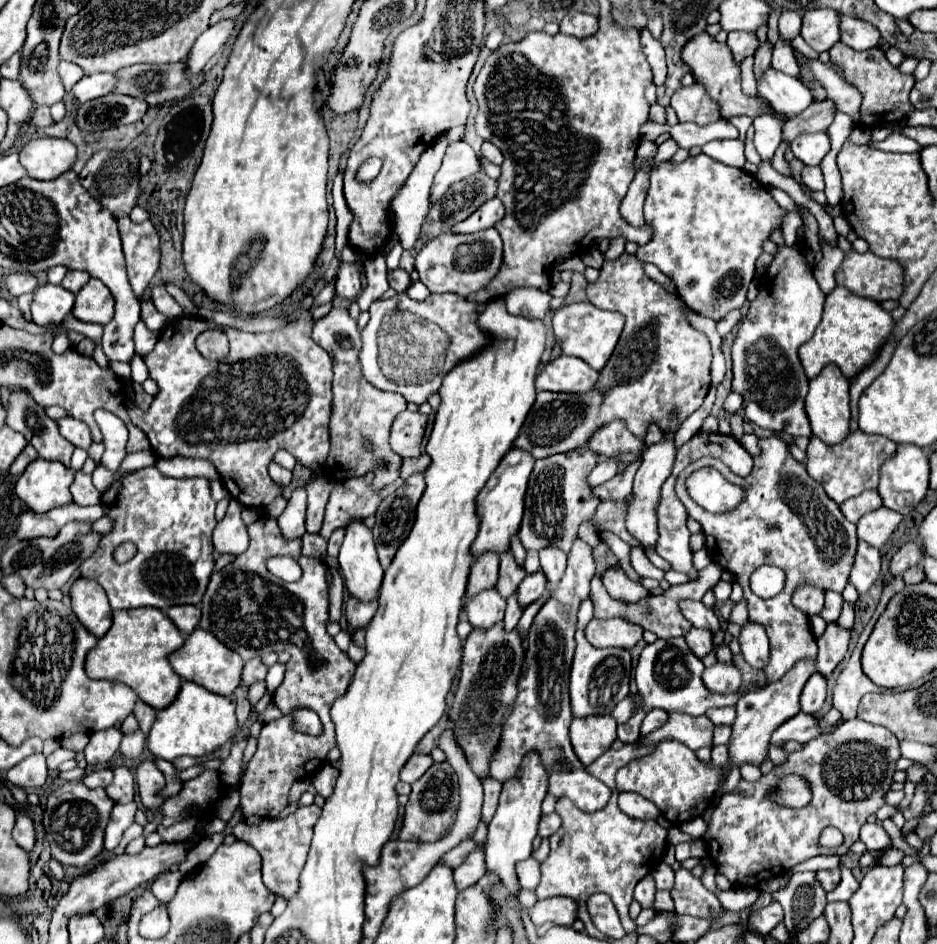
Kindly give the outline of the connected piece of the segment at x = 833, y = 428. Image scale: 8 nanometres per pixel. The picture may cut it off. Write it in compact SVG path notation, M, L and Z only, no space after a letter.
M827 364L819 376L809 380L809 394L805 398L805 412L811 424L813 436L821 438L827 444L837 444L849 434L849 380L841 374L835 364Z

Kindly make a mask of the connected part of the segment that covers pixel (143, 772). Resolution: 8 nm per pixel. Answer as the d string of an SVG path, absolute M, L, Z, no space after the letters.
M143 760L137 766L137 786L139 786L139 796L141 802L147 810L157 810L165 798L159 796L159 790L163 790L165 778L153 764L153 760Z

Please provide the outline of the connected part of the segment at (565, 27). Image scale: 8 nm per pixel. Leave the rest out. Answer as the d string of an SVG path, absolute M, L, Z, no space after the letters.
M569 14L563 18L563 22L559 24L561 32L567 36L575 36L575 38L585 38L597 32L597 18L589 16L589 14Z

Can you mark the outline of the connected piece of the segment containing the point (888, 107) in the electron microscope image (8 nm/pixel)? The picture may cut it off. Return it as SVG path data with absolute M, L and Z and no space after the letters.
M839 42L829 50L829 54L831 54L831 62L835 62L843 68L847 82L853 84L861 92L861 96L863 96L861 122L865 126L877 128L877 126L893 124L893 122L899 122L901 118L905 118L913 110L913 104L909 102L909 92L915 84L915 76L903 74L897 66L889 64L883 50L873 48L873 50L857 52L853 48L847 48L847 44Z

